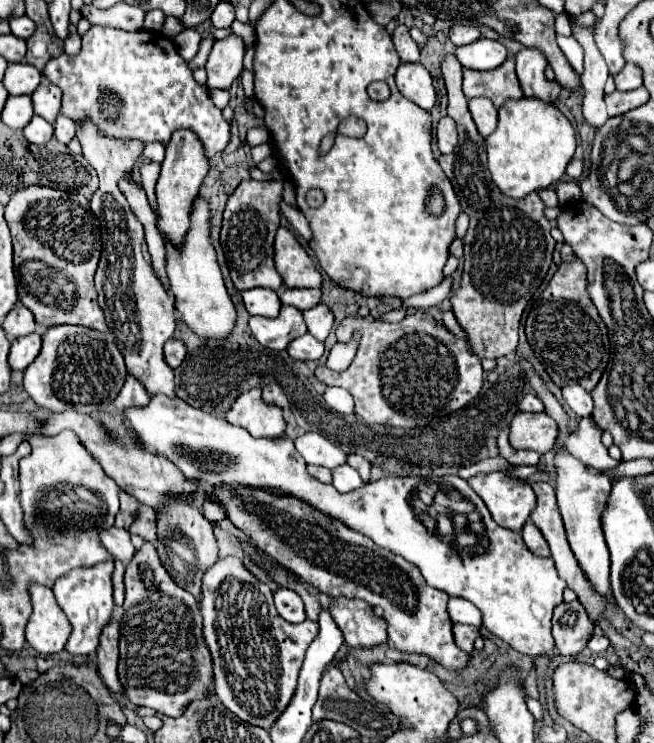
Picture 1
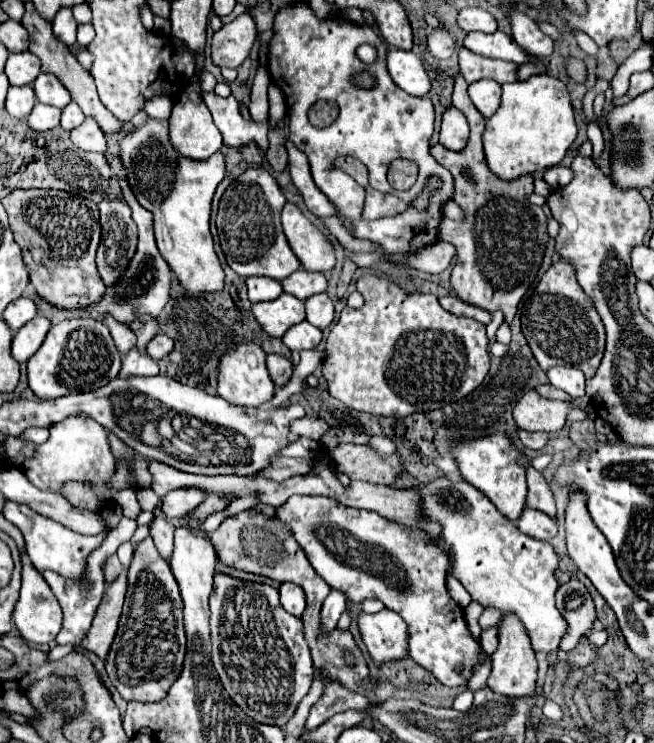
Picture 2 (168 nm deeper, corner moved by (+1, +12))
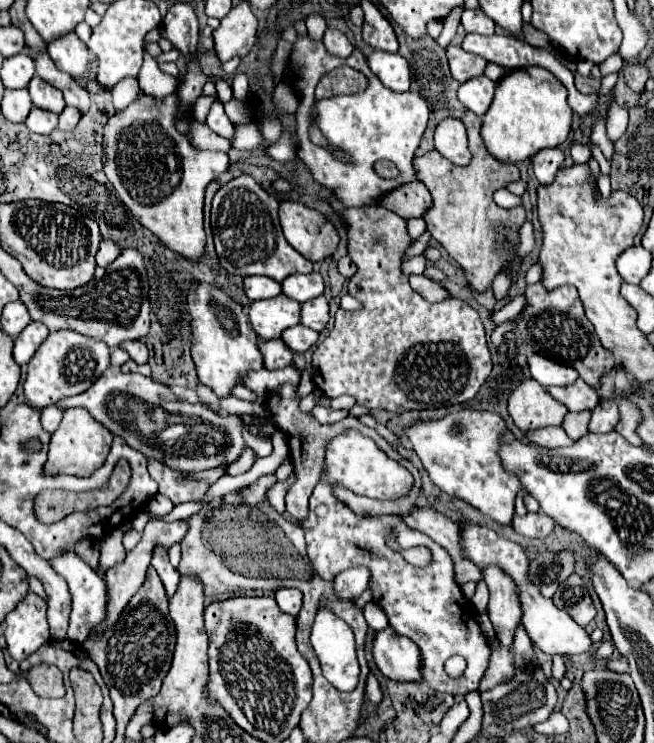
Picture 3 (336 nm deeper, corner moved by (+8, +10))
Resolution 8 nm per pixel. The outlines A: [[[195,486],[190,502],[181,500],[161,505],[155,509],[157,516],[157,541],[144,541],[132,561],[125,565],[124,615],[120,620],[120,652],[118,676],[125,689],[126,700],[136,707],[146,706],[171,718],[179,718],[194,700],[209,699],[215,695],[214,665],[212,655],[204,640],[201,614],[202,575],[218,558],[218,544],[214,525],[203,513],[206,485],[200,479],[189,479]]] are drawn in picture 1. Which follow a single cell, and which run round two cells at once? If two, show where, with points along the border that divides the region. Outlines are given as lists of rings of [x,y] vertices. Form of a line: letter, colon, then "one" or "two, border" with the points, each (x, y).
A: two, border (154, 544), (157, 556), (169, 576), (199, 600)

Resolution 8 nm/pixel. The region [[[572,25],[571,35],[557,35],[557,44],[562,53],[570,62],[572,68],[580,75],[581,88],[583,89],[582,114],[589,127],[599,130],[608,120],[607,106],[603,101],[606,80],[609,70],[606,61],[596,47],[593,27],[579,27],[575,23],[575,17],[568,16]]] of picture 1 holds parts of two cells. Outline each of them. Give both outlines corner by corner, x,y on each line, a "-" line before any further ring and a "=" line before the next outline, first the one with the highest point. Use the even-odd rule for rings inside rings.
568,16
571,28
571,36
582,45
585,58
583,60
583,72
581,72
581,88
583,89
582,114
589,127
599,130
608,120
607,106
603,101
606,80
609,70
606,61
596,47
593,27
579,27
575,23
575,17
=
557,35
557,44
572,68
581,75
581,72
583,72
583,60
585,58
582,45
571,35

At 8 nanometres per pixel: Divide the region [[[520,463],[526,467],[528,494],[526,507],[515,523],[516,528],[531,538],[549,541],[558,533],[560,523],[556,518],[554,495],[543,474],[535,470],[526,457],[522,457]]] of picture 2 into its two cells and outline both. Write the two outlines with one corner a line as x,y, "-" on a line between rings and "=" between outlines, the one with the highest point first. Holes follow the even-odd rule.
522,457
520,463
526,467
526,482
528,485
526,507
556,517
554,495
551,492
550,485
543,478
543,474
535,470
526,457
=
525,507
515,525
519,531
531,538
549,541
558,533
559,523
556,517
548,516
540,510

